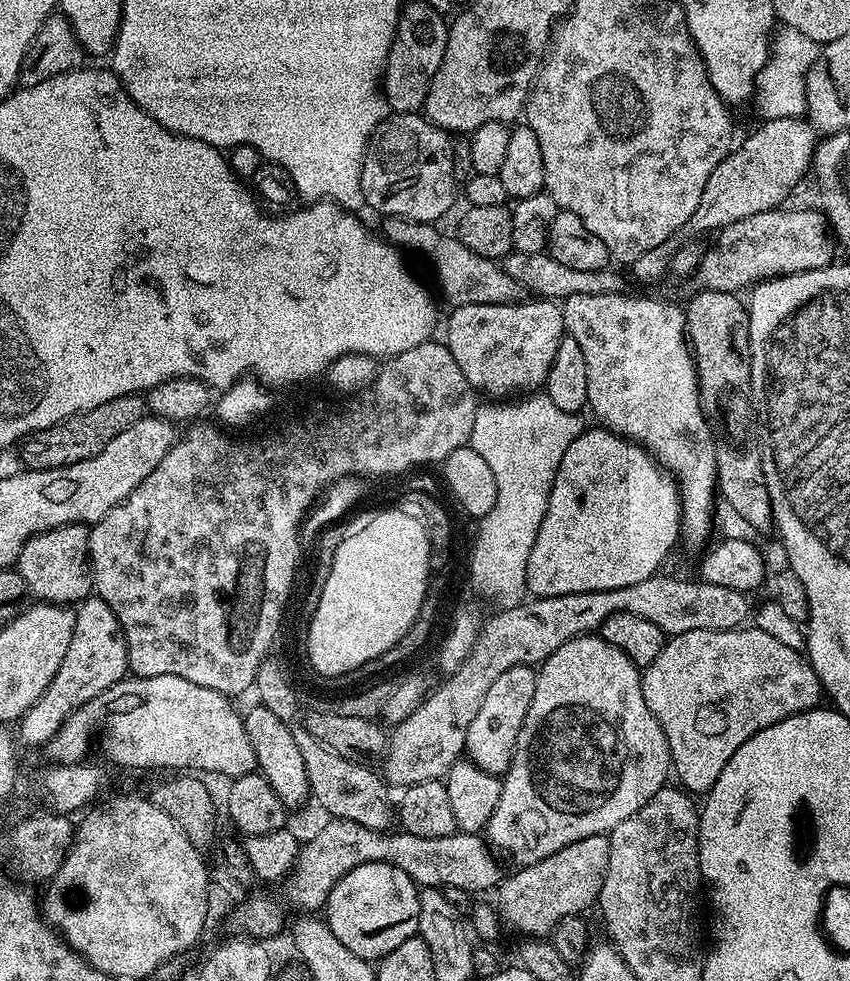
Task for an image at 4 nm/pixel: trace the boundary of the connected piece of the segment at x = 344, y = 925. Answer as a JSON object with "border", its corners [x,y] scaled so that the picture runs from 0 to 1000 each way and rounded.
{"border":[[[431,879],[431,883],[416,883],[388,907],[384,937],[388,948],[393,948],[393,956],[407,968],[416,968],[421,977],[442,981],[459,972],[459,968],[468,968],[478,956],[491,953],[493,911],[494,905],[468,883]]]}

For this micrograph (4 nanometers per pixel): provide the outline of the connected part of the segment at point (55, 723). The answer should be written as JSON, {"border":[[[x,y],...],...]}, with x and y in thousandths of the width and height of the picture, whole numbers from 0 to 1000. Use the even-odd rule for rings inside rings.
{"border":[[[99,614],[88,621],[89,637],[82,663],[78,663],[78,671],[73,679],[68,679],[68,688],[56,700],[55,707],[21,735],[21,754],[25,759],[55,758],[59,752],[64,752],[64,748],[68,748],[73,736],[87,723],[95,722],[116,705],[124,705],[133,695],[147,692],[151,655],[146,653],[146,643],[141,641],[136,627],[121,614],[112,615]]]}

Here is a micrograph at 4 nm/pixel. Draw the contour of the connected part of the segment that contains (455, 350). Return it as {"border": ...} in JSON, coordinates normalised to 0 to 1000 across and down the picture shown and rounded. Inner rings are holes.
{"border":[[[621,304],[614,310],[544,312],[528,319],[527,356],[561,401],[571,400],[574,406],[602,406],[644,392],[656,349],[666,341],[664,315],[655,307]]]}

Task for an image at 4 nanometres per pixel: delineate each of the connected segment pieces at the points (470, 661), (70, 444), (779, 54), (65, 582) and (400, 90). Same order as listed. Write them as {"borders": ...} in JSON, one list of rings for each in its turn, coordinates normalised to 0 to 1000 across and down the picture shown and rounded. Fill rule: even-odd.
{"borders":[[[[773,585],[760,589],[755,593],[746,593],[746,597],[732,597],[722,601],[694,601],[685,606],[661,606],[660,608],[638,608],[622,611],[615,616],[604,620],[589,620],[580,623],[580,628],[568,633],[565,648],[553,667],[546,673],[546,678],[538,685],[531,686],[513,703],[505,704],[499,710],[499,716],[491,720],[468,739],[460,743],[456,760],[449,772],[449,791],[458,800],[471,799],[472,804],[487,801],[492,797],[507,795],[522,795],[527,786],[542,774],[548,756],[548,744],[553,744],[553,736],[567,721],[567,712],[581,699],[581,694],[595,683],[605,683],[605,679],[634,679],[640,676],[656,659],[676,648],[691,648],[700,645],[718,630],[718,626],[740,624],[751,626],[751,630],[760,630],[760,634],[769,634],[774,642],[781,644],[782,649],[793,649],[809,642],[847,642],[859,643],[868,641],[876,635],[880,628],[881,609],[868,601],[859,601],[854,597],[835,597],[827,593],[800,591],[795,587]]],[[[165,402],[120,410],[120,414],[111,414],[111,418],[93,424],[84,424],[80,428],[32,445],[26,453],[27,476],[39,481],[48,481],[111,467],[111,463],[120,463],[120,459],[125,459],[125,455],[129,455],[129,451],[134,451],[139,442],[153,438],[153,434],[169,427],[171,423],[172,408]]],[[[922,27],[912,34],[906,45],[904,61],[889,80],[887,107],[894,120],[909,122],[911,120],[941,120],[949,115],[948,80],[955,65],[962,56],[962,46],[948,35],[939,35],[939,31]]],[[[79,534],[36,546],[26,557],[16,576],[18,582],[31,589],[34,604],[44,613],[54,616],[89,618],[105,611],[111,603],[108,594],[108,573],[104,570],[106,561],[105,539],[96,534]]],[[[501,2],[481,8],[479,5],[471,13],[461,54],[452,65],[449,78],[449,98],[462,115],[494,114],[499,109],[506,84],[515,75],[515,67],[520,67],[520,55],[525,55],[528,21],[518,16],[521,16],[519,9],[508,8]]]]}

